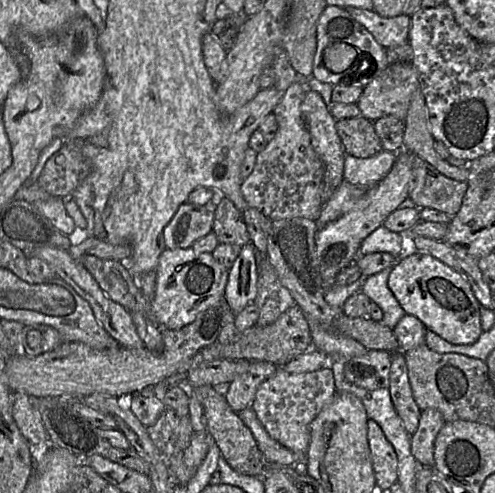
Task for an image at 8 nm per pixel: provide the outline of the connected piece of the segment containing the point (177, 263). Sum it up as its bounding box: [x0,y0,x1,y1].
[149,247,229,330]

